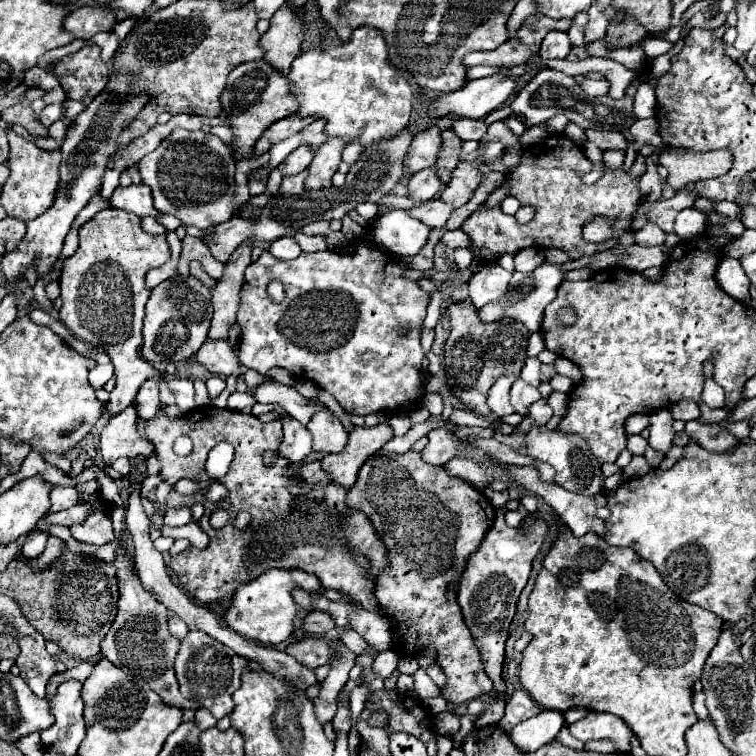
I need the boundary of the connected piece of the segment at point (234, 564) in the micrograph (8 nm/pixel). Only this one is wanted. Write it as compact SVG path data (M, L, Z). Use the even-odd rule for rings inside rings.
M205 406L173 420L165 412L157 412L155 418L145 422L145 434L147 440L155 446L161 480L165 480L169 486L175 486L181 478L193 478L201 484L201 490L189 498L179 494L177 490L171 490L165 500L167 506L193 506L197 502L205 506L205 514L201 516L199 526L209 534L211 544L205 550L189 546L185 552L177 554L171 560L171 570L175 572L187 594L207 604L231 596L239 584L255 580L265 570L299 568L315 574L325 588L335 588L353 596L365 610L383 614L373 594L373 578L387 564L385 548L377 538L377 532L373 530L369 518L365 520L365 514L347 508L347 490L337 484L311 486L307 482L301 482L301 478L291 476L291 466L285 458L275 458L269 466L263 462L263 454L277 452L283 440L283 428L279 420L263 424L253 414ZM179 436L189 436L193 440L193 452L187 458L173 454L173 442ZM221 440L233 444L235 460L231 462L229 472L221 478L221 484L229 488L229 498L213 504L203 496L203 488L213 482L205 472L205 462L209 450ZM217 508L223 508L231 514L225 528L219 530L211 528L209 524L209 518ZM239 512L249 512L253 516L253 522L245 532L237 532L233 528L233 520ZM349 534L355 534L355 542L349 538ZM349 552L367 556L371 560L371 568L363 570L361 566L357 566L351 560Z

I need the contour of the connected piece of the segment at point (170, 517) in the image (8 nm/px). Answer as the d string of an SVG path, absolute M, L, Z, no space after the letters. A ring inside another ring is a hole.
M171 508L165 514L165 526L185 526L193 520L191 508Z

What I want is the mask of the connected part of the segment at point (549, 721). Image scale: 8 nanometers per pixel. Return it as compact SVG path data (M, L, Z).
M543 710L537 716L517 724L509 736L513 740L513 744L517 744L517 748L525 750L525 752L535 752L541 746L545 746L547 742L551 742L557 732L565 726L565 716L557 710Z

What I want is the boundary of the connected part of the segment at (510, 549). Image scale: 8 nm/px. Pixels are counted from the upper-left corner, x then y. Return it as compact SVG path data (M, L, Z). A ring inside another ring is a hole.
M497 510L497 518L491 526L491 530L485 534L485 540L481 548L469 558L467 568L459 582L459 596L457 602L463 610L463 618L467 622L467 628L473 634L475 646L479 648L481 660L485 664L487 676L493 680L493 690L497 692L495 700L487 704L487 708L473 720L477 728L485 728L491 724L497 724L505 714L505 680L501 678L503 660L505 660L505 642L509 638L509 626L517 610L517 600L521 590L525 588L533 558L537 556L543 540L547 534L547 524L541 518L533 518L529 526L521 528L509 528L505 524L505 512Z

